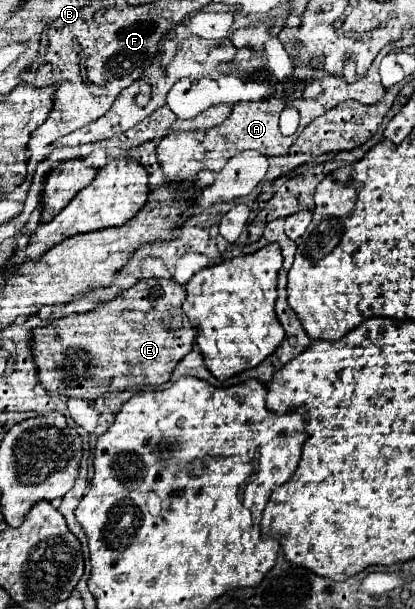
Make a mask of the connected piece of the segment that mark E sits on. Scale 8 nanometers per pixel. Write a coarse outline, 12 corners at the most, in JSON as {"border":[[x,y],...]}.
{"border":[[172,278],[32,330],[48,392],[160,386],[192,350]]}

